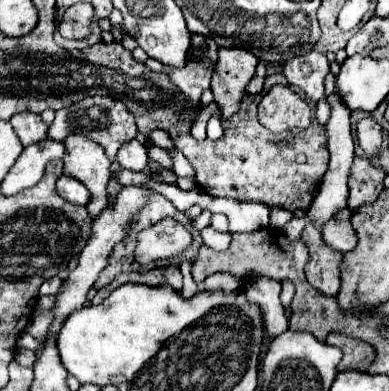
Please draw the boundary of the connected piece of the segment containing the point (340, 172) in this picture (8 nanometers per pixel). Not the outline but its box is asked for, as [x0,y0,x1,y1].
[284,89,354,240]

